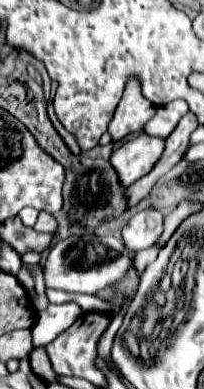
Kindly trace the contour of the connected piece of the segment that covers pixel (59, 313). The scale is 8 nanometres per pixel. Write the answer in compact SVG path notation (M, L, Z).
M65 302L59 306L49 304L43 312L37 314L37 322L33 326L33 346L45 346L55 340L63 330L67 330L81 316L81 308L73 302Z

